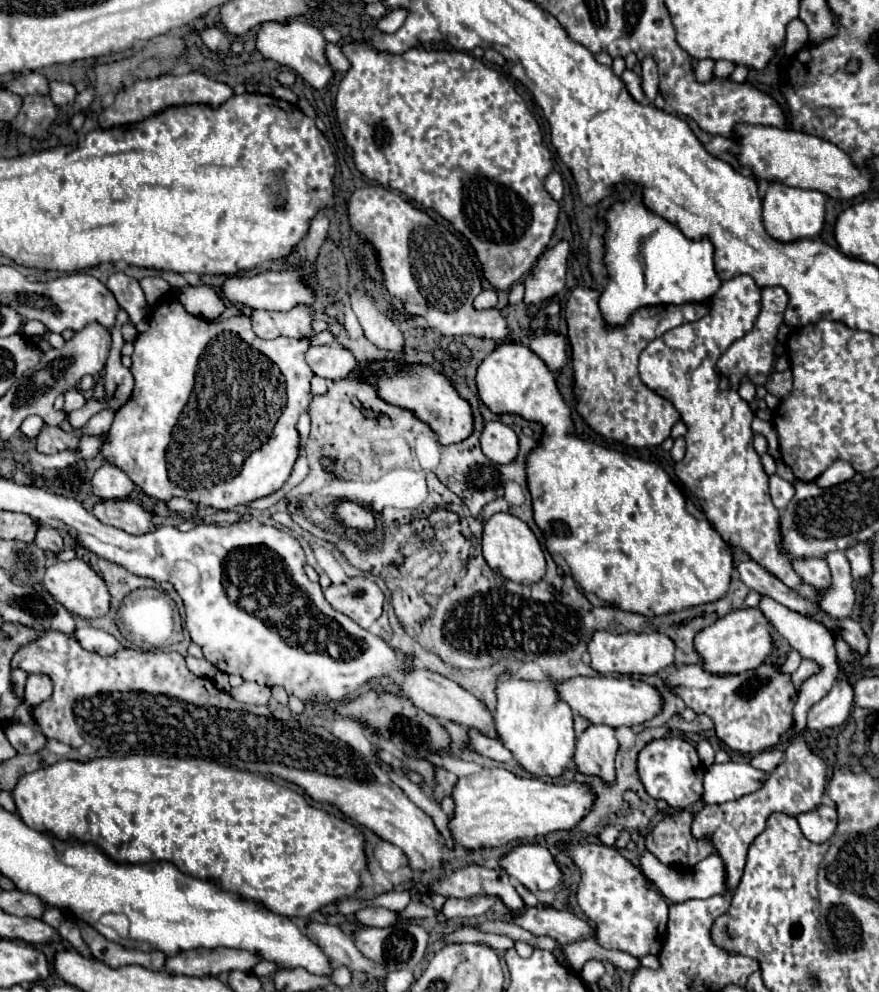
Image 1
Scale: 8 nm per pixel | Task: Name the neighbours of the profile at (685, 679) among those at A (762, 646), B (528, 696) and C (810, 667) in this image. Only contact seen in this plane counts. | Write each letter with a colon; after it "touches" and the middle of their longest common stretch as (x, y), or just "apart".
A: touches (728, 674)
B: apart
C: touches (792, 682)

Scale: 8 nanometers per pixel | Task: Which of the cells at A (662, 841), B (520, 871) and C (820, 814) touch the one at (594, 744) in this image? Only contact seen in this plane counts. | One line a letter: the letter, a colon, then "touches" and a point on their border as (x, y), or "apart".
A: apart
B: apart
C: apart

